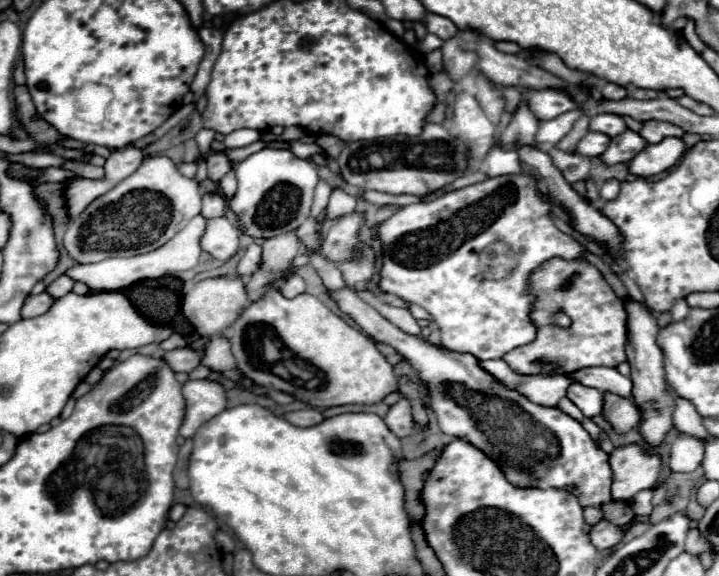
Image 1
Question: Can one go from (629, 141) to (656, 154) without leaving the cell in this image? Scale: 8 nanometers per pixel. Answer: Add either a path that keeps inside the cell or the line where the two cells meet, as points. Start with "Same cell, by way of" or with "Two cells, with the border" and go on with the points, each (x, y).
Two cells, with the border (629, 162), (635, 158), (635, 155), (637, 155), (637, 153), (640, 153), (643, 149), (645, 149), (645, 147), (647, 147), (647, 145), (650, 144)

